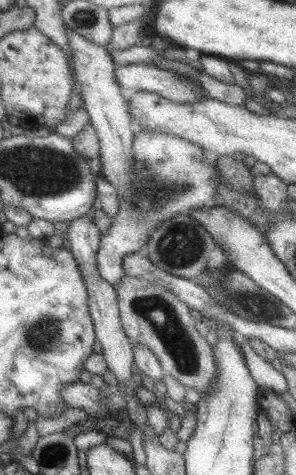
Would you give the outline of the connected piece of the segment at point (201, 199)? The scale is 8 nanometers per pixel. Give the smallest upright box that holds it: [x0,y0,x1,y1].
[97,130,221,287]

